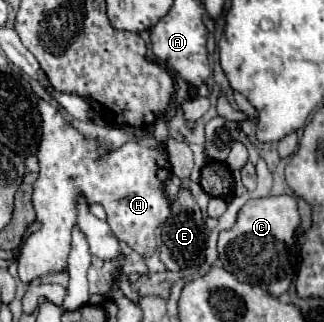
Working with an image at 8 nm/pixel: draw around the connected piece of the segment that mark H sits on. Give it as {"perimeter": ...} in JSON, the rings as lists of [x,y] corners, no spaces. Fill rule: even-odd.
{"perimeter":[[[39,99],[39,113],[43,121],[43,137],[39,145],[39,177],[33,185],[33,209],[37,215],[37,221],[41,223],[41,229],[27,237],[27,241],[21,247],[19,253],[19,279],[25,283],[31,283],[37,277],[59,273],[67,269],[67,255],[71,249],[73,221],[77,219],[77,193],[83,193],[89,203],[101,203],[107,211],[107,223],[117,235],[119,241],[125,241],[133,251],[137,251],[141,257],[151,257],[157,249],[157,225],[165,223],[165,219],[171,215],[171,203],[163,195],[163,181],[169,177],[169,161],[157,147],[143,147],[139,143],[125,143],[119,149],[103,151],[97,141],[91,141],[83,137],[63,115],[57,107],[51,103]]]}

